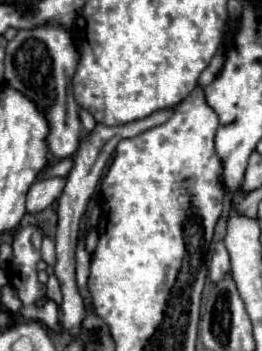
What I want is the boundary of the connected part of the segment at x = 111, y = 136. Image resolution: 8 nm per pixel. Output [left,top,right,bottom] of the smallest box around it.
[54,109,174,335]

